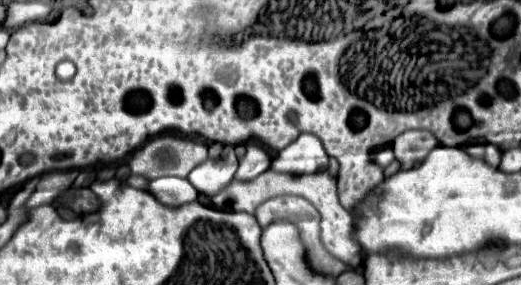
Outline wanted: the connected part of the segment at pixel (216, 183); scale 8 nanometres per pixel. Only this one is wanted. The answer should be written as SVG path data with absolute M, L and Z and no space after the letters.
M226 145L220 159L206 159L204 163L200 163L188 175L188 181L208 197L220 193L224 187L228 187L238 169L238 159L234 149L236 149L234 145Z

